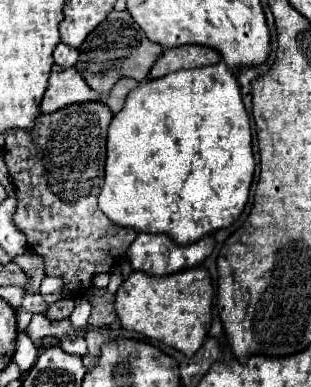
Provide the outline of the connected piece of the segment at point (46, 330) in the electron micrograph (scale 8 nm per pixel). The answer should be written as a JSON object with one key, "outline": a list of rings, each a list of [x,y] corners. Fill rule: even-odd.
{"outline":[[[33,314],[31,322],[29,322],[29,328],[27,328],[27,336],[37,342],[45,336],[63,336],[63,334],[75,334],[75,336],[83,336],[87,328],[83,330],[75,330],[71,326],[69,320],[59,320],[59,322],[49,322],[45,316],[41,314]]]}

